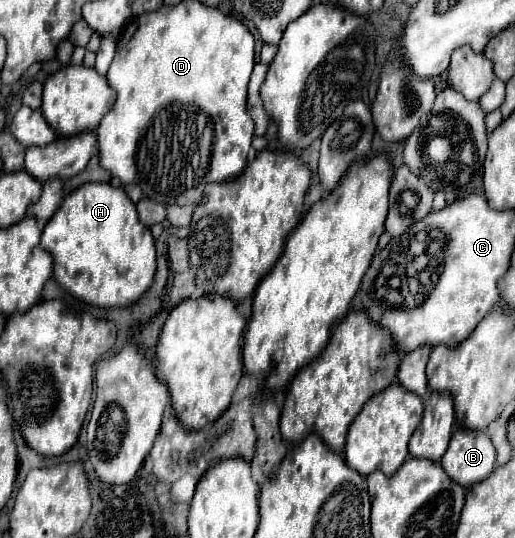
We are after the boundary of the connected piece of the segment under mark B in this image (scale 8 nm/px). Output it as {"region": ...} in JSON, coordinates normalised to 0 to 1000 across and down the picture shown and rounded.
{"region":[[[887,799],[856,851],[860,874],[899,907],[942,892],[961,874],[961,829],[938,799]]]}

